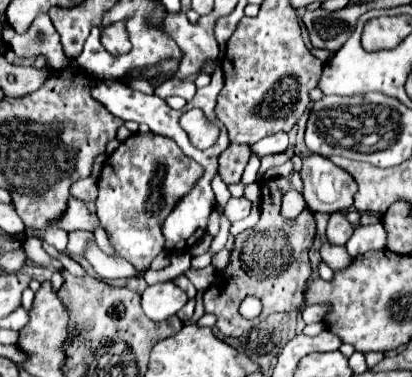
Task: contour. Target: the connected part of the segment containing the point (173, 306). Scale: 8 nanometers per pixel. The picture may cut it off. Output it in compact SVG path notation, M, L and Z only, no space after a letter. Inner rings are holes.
M161 282L155 286L147 286L141 298L143 298L141 304L143 304L145 316L155 322L175 316L189 300L187 294L173 282Z

